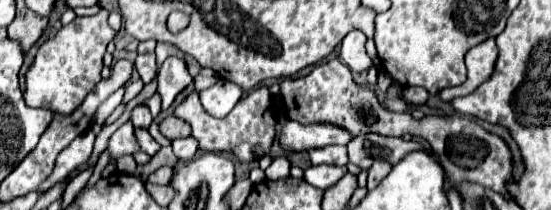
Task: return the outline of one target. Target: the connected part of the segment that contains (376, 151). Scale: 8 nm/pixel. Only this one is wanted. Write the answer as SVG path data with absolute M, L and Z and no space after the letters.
M365 134L365 136L355 136L347 144L349 152L349 162L369 168L375 160L389 160L391 164L397 164L399 158L403 158L407 152L413 150L423 150L421 144L417 142L405 142L403 138L393 138L393 136L381 136L381 134Z

